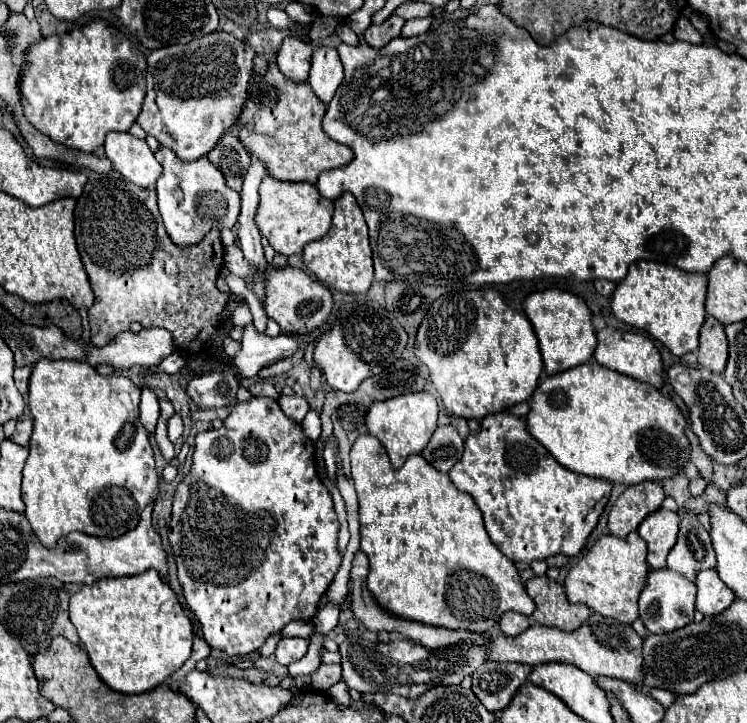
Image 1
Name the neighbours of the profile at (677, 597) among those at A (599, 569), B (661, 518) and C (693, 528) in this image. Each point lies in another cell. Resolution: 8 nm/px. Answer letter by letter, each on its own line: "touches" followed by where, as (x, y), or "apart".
A: touches (641, 593)
B: touches (658, 569)
C: touches (680, 573)

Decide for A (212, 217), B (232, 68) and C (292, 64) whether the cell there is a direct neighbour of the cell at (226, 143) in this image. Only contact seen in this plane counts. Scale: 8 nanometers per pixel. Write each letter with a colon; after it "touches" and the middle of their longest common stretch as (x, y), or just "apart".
A: touches (222, 174)
B: touches (218, 141)
C: apart

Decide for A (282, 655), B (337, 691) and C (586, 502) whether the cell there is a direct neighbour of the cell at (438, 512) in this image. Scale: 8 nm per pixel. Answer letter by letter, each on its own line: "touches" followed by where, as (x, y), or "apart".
A: apart
B: apart
C: touches (482, 518)

